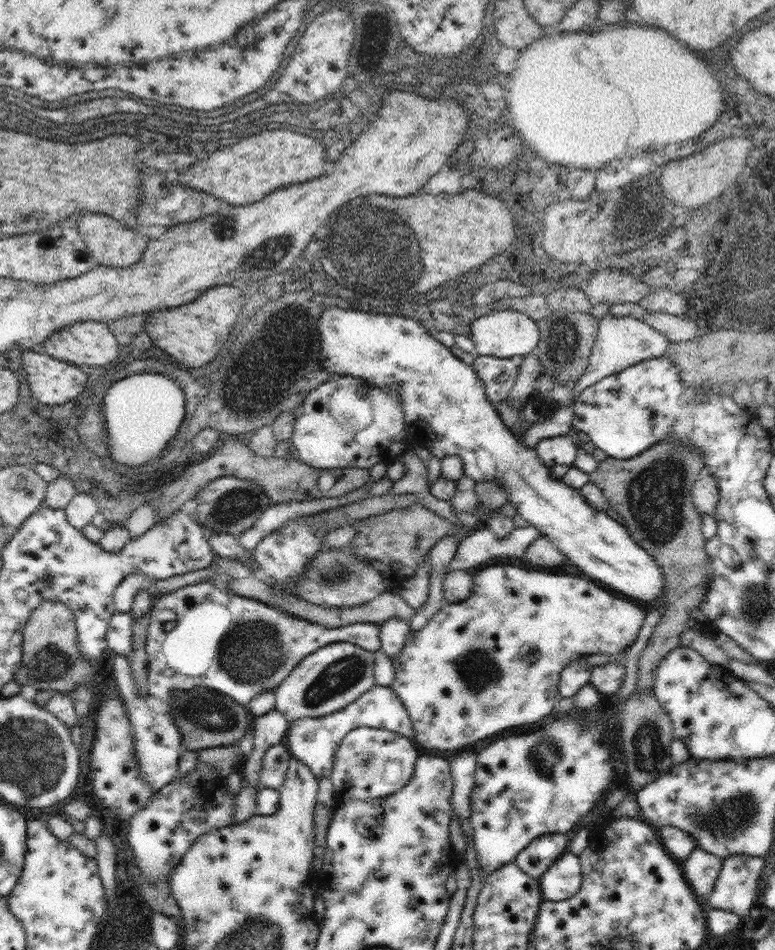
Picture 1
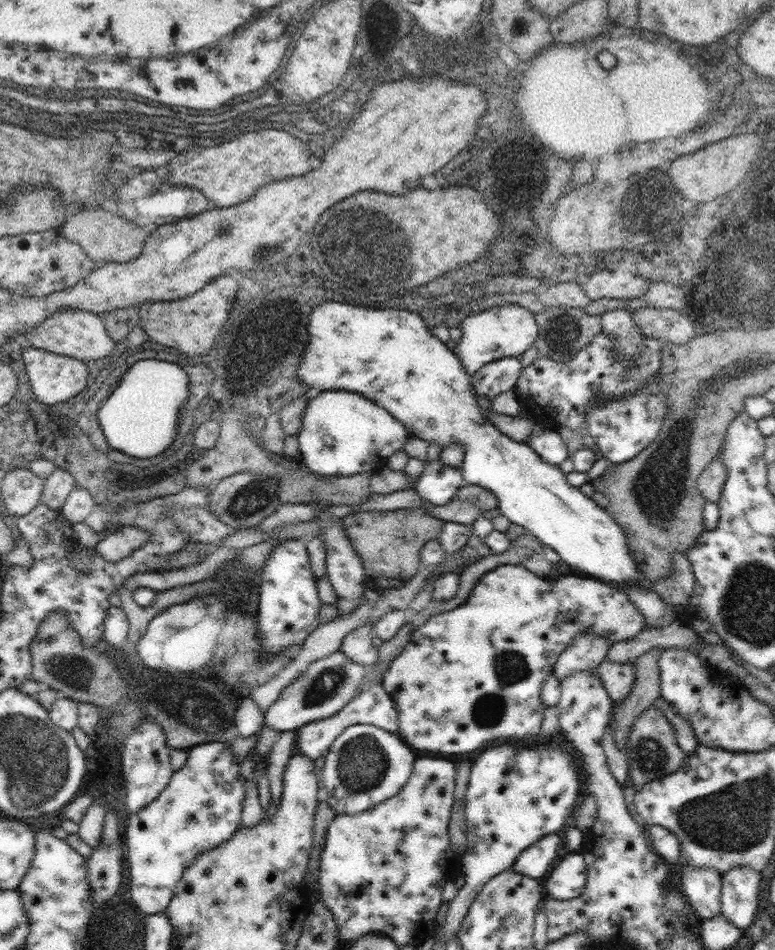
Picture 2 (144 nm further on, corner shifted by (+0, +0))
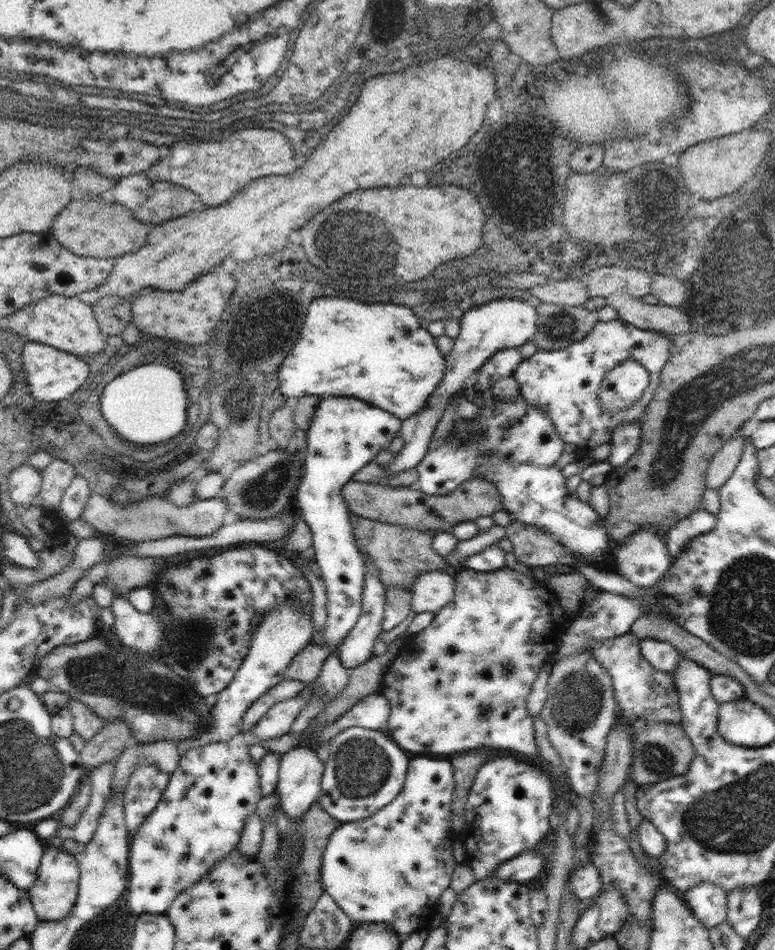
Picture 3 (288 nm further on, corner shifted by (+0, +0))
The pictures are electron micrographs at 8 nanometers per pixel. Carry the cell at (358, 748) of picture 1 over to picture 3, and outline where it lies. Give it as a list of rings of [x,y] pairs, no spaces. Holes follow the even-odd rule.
[[[345,728],[329,742],[327,750],[329,758],[323,764],[321,792],[317,802],[331,820],[341,824],[365,820],[373,812],[379,812],[379,808],[391,804],[391,800],[395,800],[395,796],[401,792],[407,778],[409,756],[395,744],[389,732]]]

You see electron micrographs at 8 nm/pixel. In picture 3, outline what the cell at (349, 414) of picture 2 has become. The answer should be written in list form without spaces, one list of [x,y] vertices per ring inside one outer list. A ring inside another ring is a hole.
[[[331,396],[319,400],[307,430],[305,450],[301,452],[303,478],[291,504],[301,512],[305,526],[311,530],[309,554],[317,562],[317,570],[327,592],[325,640],[335,646],[347,636],[361,614],[365,584],[365,560],[355,544],[355,536],[349,526],[349,508],[343,502],[341,488],[357,470],[389,448],[395,434],[401,432],[401,424],[403,422],[397,416],[387,414],[365,400],[355,396]]]

